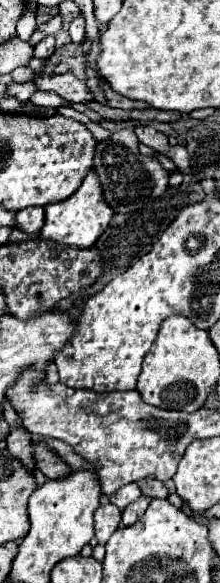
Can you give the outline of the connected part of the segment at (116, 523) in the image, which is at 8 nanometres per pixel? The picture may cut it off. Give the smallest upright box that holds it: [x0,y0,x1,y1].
[94,503,120,545]

